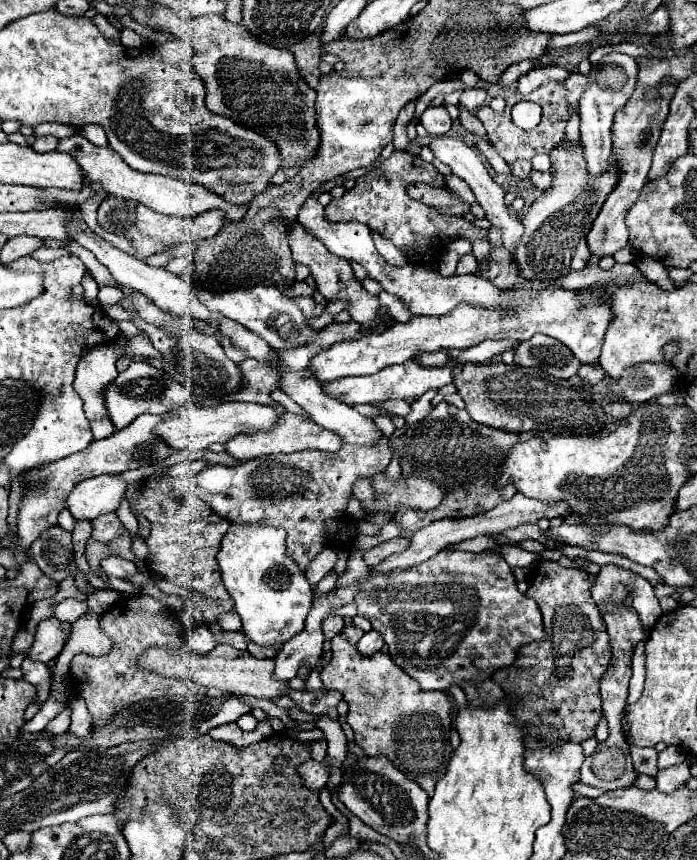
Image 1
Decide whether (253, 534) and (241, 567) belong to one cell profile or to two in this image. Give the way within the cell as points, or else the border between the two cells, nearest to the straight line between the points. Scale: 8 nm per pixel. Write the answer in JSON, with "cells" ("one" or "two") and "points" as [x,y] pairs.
{"cells":"one","points":[[250,551]]}

